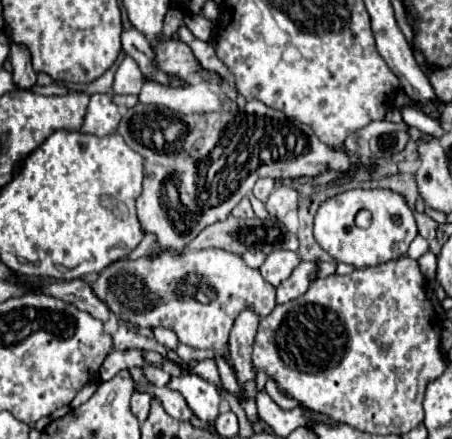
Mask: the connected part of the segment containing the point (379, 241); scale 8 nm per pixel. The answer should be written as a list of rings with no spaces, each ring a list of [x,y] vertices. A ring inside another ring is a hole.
[[[387,188],[345,190],[325,200],[315,214],[315,240],[319,242],[319,246],[337,262],[353,264],[355,268],[377,266],[405,256],[415,236],[417,224],[413,218],[413,210],[407,206],[407,200],[399,192]],[[363,208],[373,214],[373,222],[365,230],[355,226],[355,214]]]

